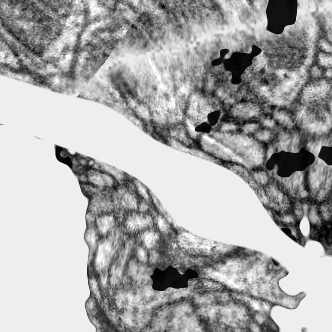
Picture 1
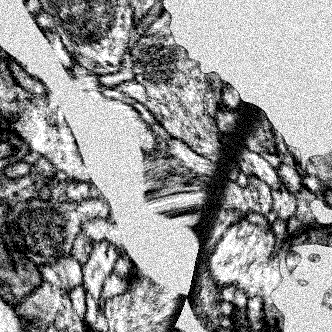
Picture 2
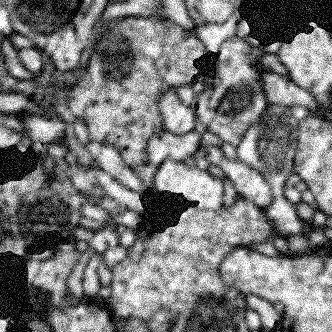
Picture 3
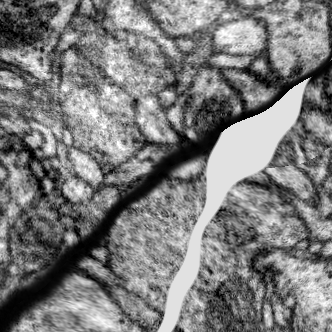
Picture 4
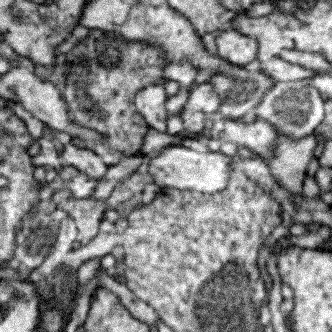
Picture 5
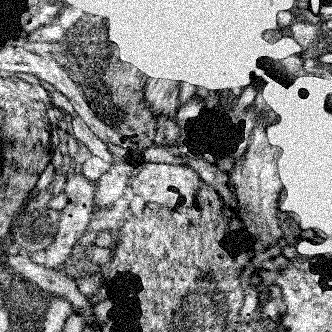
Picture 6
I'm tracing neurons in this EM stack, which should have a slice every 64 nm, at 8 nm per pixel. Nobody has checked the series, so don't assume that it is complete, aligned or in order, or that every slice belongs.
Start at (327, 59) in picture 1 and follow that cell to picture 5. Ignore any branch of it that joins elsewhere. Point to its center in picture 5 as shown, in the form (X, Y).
(286, 72)

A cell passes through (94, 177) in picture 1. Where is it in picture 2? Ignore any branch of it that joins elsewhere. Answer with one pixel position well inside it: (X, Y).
(76, 193)

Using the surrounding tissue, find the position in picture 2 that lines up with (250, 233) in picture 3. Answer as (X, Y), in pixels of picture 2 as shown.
(261, 206)

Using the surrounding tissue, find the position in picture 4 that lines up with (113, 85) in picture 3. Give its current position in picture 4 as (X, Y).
(92, 104)

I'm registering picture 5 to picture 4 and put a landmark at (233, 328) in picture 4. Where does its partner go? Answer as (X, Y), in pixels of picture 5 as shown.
(227, 321)

